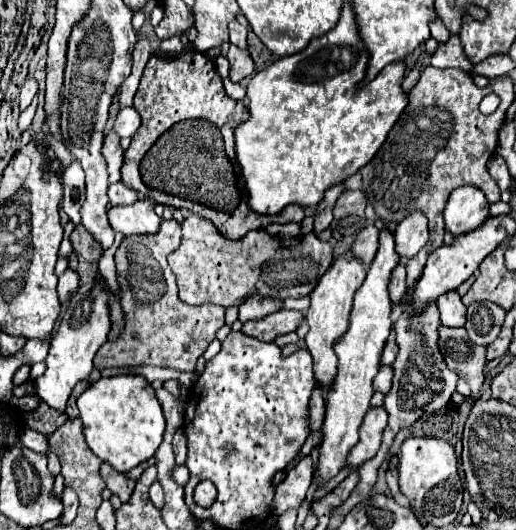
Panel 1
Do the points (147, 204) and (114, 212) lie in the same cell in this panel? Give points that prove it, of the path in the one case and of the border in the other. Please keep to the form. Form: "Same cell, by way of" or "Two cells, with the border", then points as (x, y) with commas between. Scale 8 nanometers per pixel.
Same cell, by way of (130, 212)

